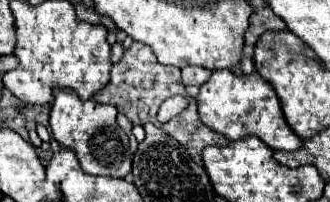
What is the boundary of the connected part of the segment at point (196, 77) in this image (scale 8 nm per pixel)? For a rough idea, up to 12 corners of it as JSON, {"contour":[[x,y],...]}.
{"contour":[[183,67],[185,85],[203,85],[211,75],[205,67]]}

